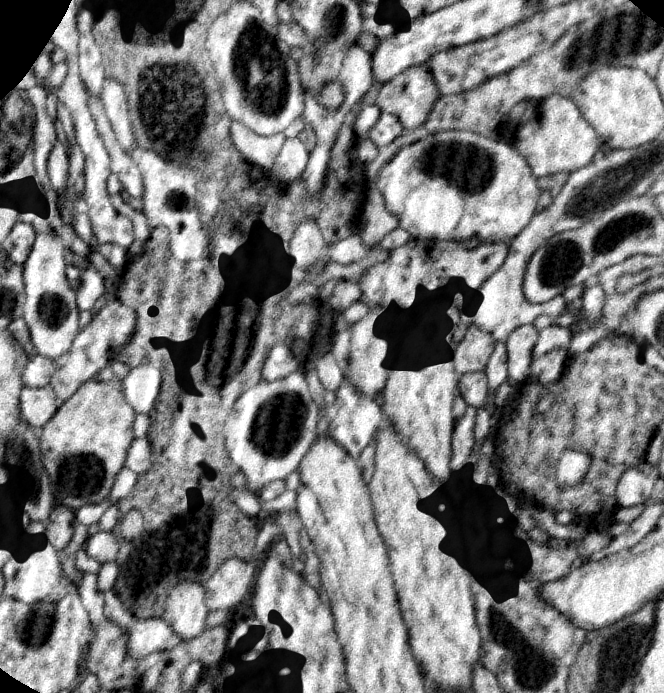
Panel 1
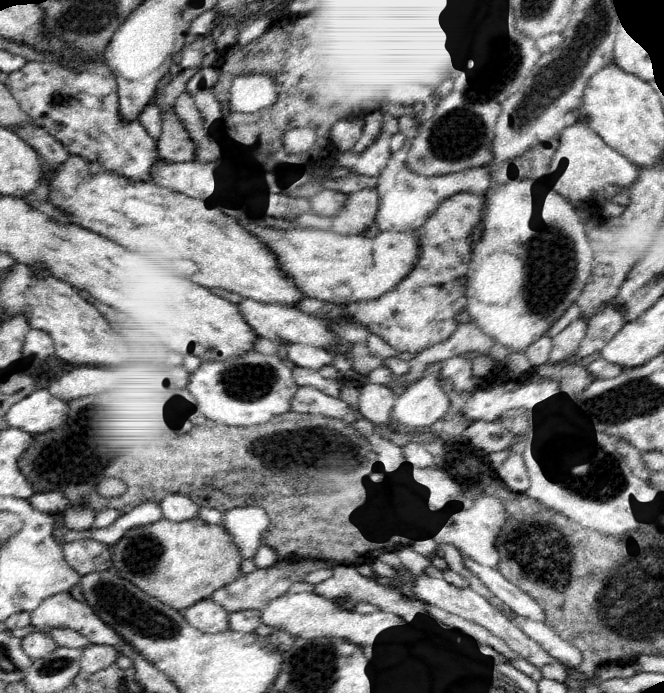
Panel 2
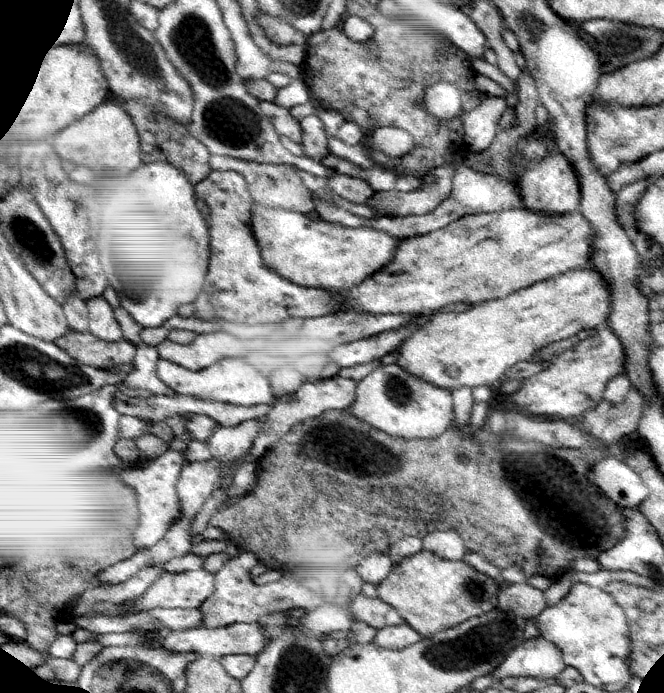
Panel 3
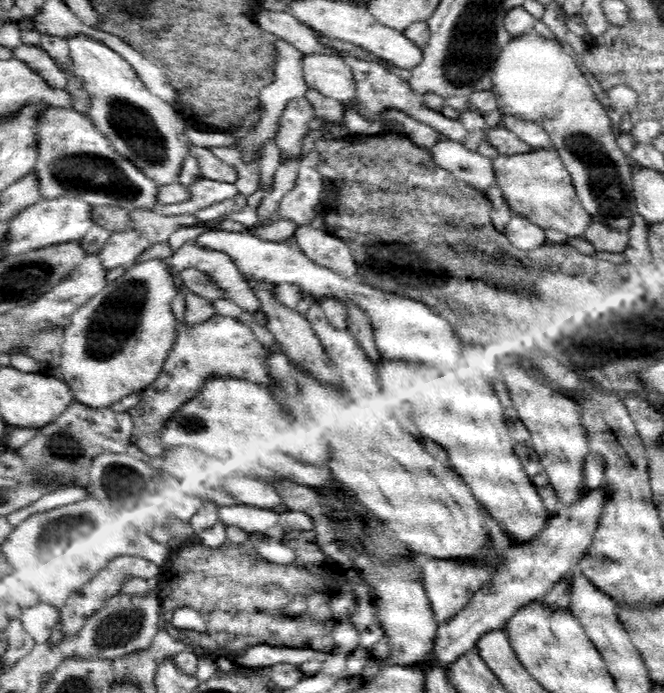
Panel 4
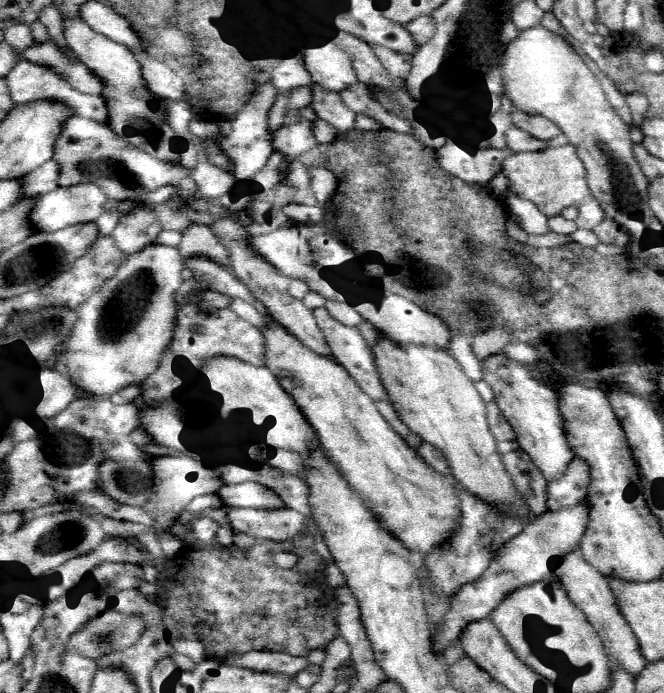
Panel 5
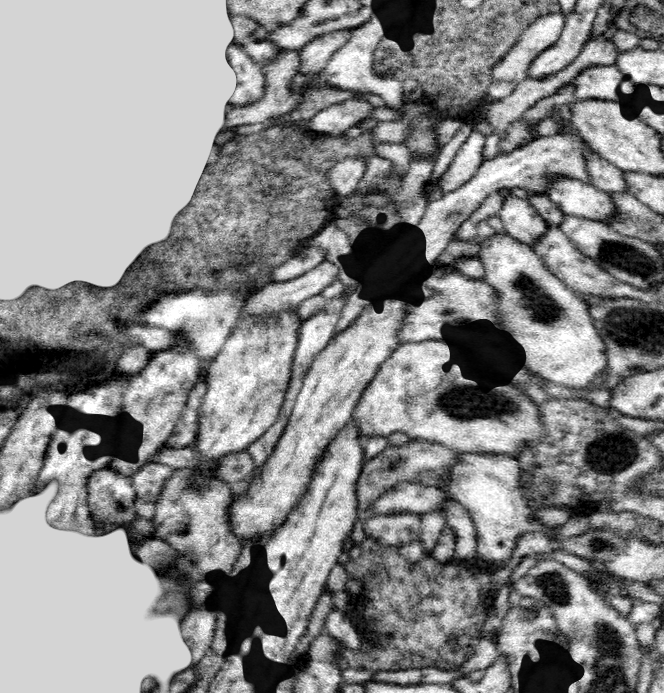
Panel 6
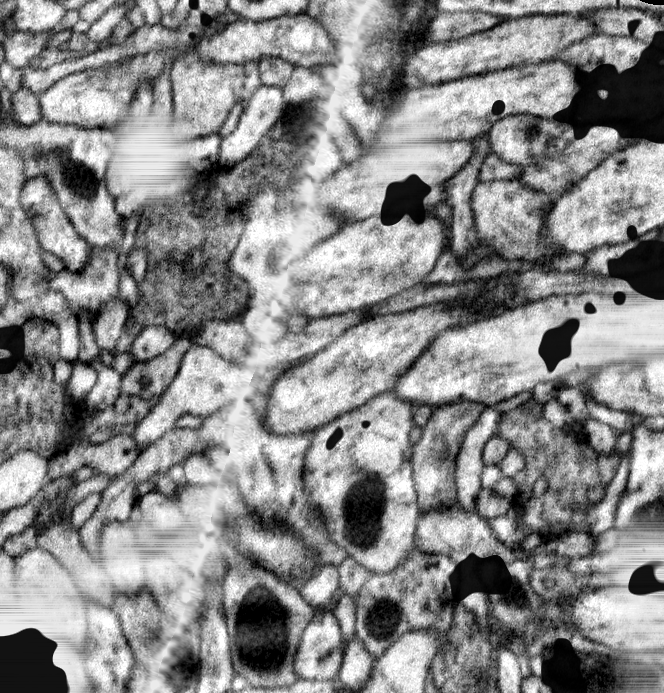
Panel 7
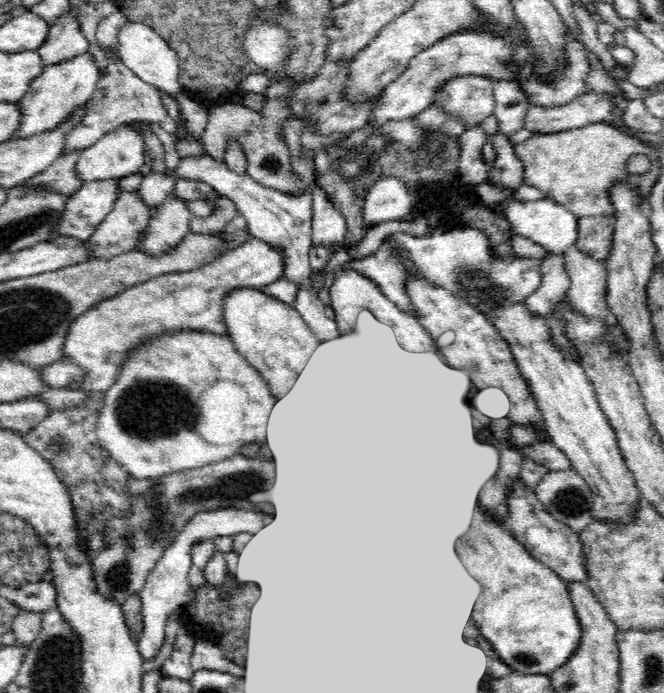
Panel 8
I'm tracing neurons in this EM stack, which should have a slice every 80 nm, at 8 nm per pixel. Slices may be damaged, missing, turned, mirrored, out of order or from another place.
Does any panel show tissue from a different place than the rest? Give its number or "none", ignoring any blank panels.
none

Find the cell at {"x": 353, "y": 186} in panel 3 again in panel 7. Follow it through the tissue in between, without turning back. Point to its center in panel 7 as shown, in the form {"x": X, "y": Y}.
{"x": 469, "y": 465}

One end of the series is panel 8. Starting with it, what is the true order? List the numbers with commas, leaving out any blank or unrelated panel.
8, 7, 6, 5, 4, 3, 2, 1

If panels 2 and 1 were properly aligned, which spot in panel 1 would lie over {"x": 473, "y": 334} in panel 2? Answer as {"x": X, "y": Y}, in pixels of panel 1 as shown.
{"x": 380, "y": 216}

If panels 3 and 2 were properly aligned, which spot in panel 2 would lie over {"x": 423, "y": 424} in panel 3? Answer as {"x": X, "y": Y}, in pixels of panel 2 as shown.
{"x": 225, "y": 405}

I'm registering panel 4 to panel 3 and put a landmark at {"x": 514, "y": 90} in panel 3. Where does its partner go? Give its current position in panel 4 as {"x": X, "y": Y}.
{"x": 358, "y": 654}

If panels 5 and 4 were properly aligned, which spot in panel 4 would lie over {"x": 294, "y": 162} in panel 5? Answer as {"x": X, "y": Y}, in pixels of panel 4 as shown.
{"x": 291, "y": 169}

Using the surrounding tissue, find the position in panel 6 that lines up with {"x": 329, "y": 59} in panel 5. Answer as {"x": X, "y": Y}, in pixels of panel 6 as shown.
{"x": 351, "y": 58}

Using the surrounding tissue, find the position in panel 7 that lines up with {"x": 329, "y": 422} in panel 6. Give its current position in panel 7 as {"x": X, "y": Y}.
{"x": 413, "y": 353}

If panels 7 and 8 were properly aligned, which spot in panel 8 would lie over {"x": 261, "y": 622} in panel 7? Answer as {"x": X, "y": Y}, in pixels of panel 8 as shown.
{"x": 35, "y": 312}

